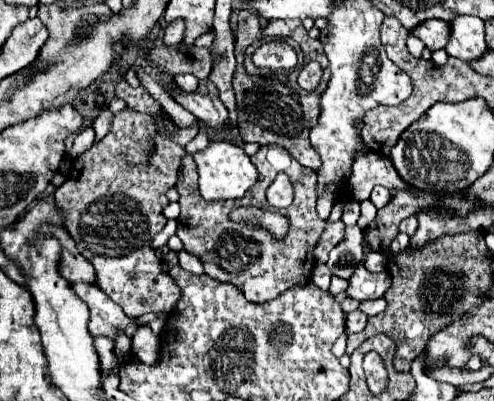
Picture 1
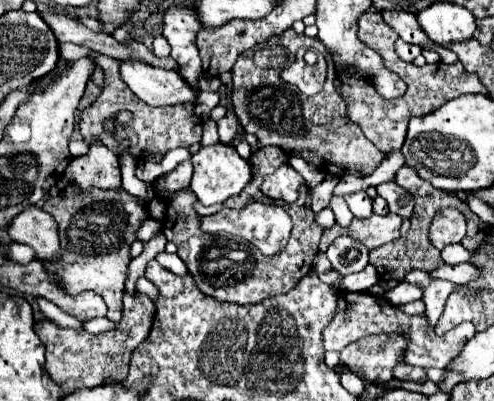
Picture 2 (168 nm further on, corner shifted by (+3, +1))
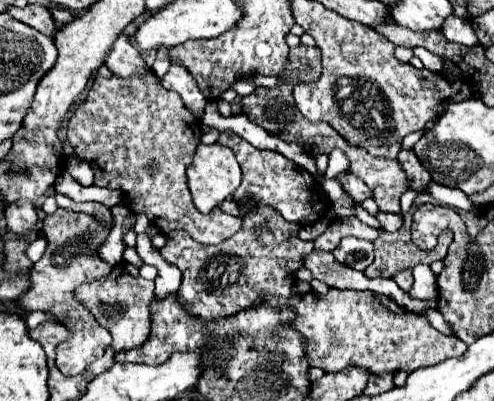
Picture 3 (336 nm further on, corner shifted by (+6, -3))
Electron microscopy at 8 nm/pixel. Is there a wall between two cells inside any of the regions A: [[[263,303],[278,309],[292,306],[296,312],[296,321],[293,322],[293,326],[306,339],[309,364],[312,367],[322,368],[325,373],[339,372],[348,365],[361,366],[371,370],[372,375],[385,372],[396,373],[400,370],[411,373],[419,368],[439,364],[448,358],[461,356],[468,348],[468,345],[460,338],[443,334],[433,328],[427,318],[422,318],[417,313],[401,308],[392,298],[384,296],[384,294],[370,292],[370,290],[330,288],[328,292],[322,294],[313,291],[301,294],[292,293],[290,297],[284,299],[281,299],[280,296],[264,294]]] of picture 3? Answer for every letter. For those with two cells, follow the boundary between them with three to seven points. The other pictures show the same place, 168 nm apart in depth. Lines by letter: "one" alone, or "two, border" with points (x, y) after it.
A: one

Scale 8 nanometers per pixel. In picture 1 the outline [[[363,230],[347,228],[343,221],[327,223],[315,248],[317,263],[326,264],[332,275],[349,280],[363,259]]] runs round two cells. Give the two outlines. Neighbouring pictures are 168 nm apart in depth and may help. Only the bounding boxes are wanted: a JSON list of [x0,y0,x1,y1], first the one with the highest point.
[[315,221,346,264],[326,226,363,280]]

